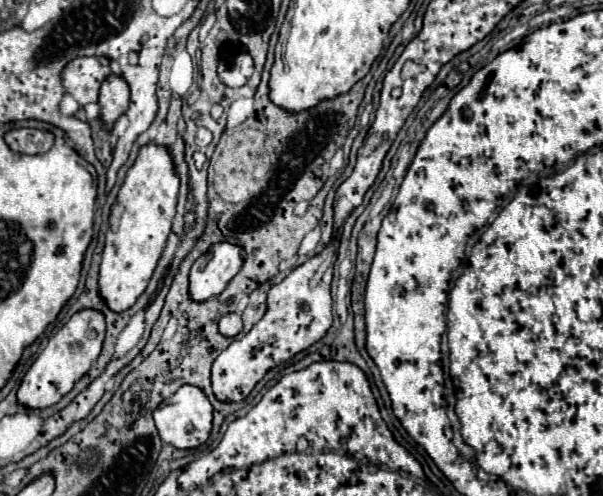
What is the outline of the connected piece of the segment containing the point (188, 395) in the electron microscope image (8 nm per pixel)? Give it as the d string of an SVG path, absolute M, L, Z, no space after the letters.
M182 386L172 398L166 398L154 410L154 422L160 432L162 442L172 444L176 448L196 448L204 444L212 432L212 404L198 386Z

